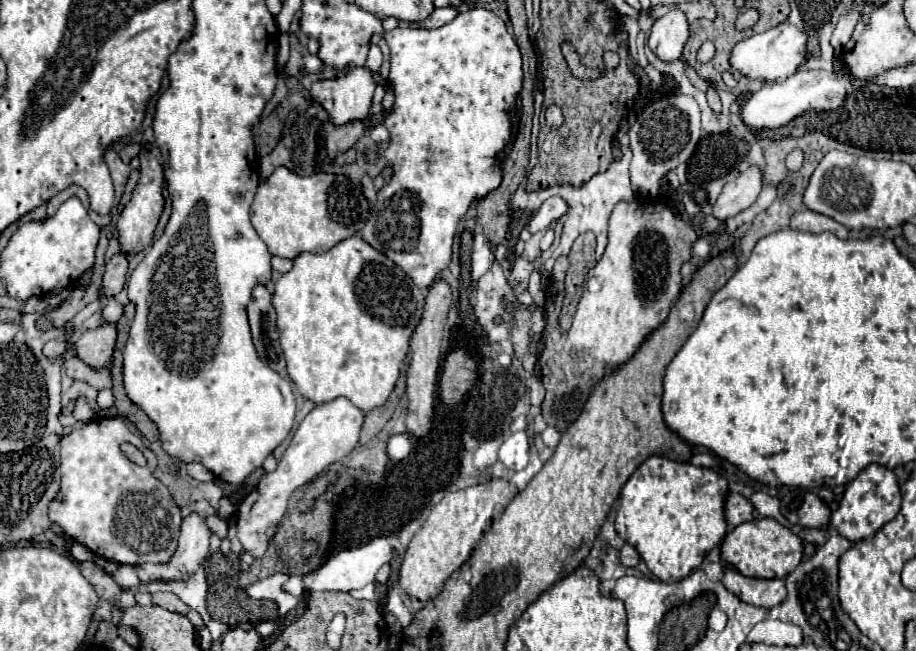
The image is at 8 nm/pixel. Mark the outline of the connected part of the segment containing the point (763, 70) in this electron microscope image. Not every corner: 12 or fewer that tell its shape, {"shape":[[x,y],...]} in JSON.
{"shape":[[790,23],[738,41],[730,65],[742,77],[784,81],[806,53]]}

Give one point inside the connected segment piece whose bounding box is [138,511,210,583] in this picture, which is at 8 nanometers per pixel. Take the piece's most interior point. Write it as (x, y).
(192, 549)

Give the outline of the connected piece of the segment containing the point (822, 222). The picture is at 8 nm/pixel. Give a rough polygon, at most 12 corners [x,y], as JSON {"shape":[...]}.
{"shape":[[800,211],[790,227],[808,233],[830,231],[848,239],[848,229],[816,211]]}

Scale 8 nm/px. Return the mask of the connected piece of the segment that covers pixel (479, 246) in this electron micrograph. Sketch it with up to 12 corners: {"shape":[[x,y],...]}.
{"shape":[[476,233],[472,285],[492,267],[494,245]]}

